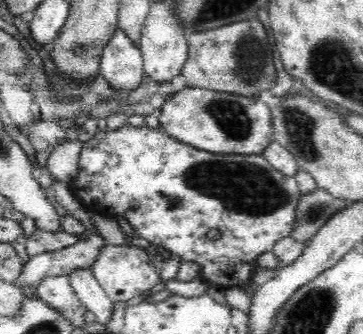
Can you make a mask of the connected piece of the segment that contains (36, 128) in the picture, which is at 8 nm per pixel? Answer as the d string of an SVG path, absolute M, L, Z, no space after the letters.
M30 119L23 125L16 124L18 129L25 134L32 143L35 152L46 152L46 148L54 150L58 142L64 142L68 138L66 130L56 121Z

